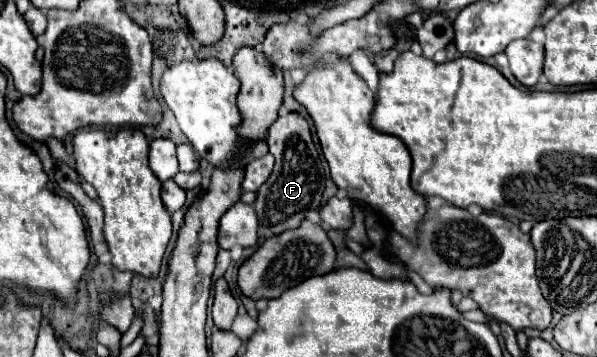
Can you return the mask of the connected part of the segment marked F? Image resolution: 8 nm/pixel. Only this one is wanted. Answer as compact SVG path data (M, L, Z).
M294 112L282 114L270 126L266 142L268 142L270 154L276 158L276 164L274 164L270 178L256 192L254 208L258 214L262 234L274 236L274 234L282 234L290 228L296 228L308 216L310 210L320 208L326 176L324 176L324 166L318 158L318 152L312 144L310 126L302 116L298 116Z

